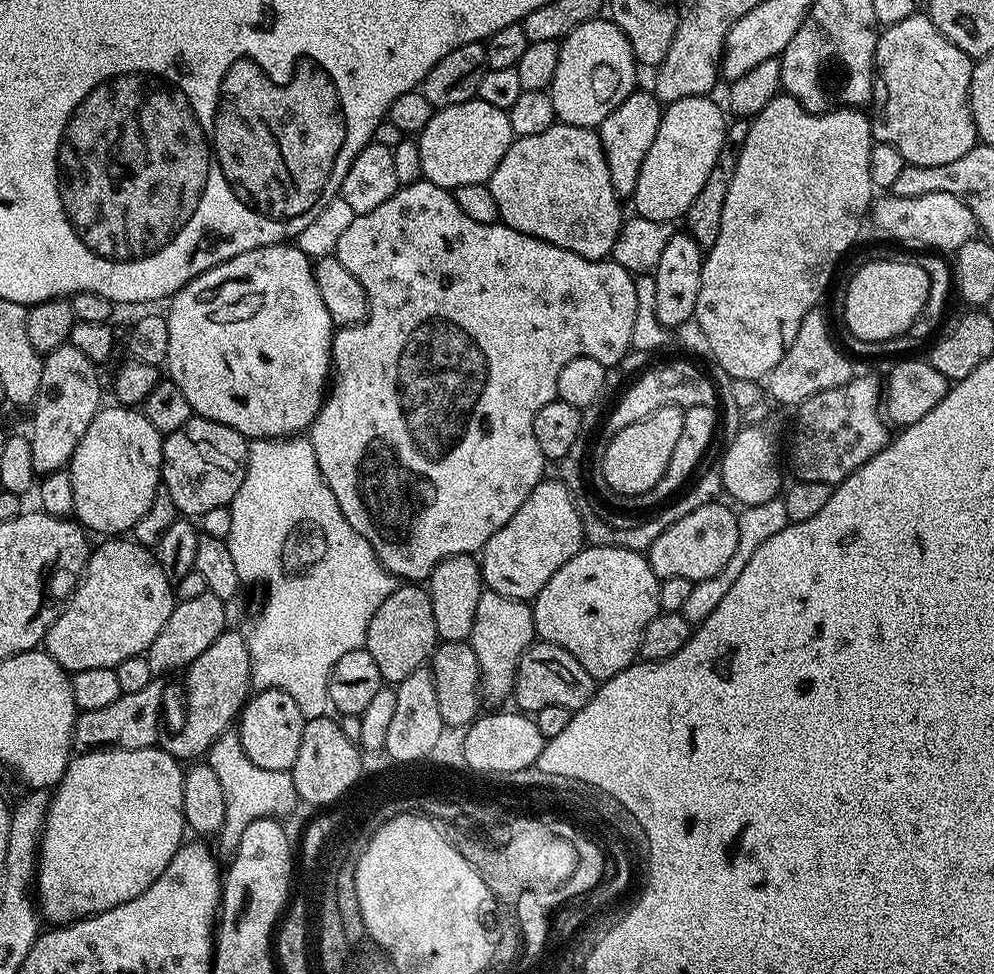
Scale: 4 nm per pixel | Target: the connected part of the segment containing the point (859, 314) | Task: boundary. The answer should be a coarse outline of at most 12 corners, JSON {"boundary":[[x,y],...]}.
{"boundary":[[915,259],[850,276],[843,327],[858,340],[910,330],[930,294]]}

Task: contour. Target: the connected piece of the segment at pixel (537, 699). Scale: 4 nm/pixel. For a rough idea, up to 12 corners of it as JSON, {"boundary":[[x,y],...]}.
{"boundary":[[536,642],[518,662],[511,699],[525,714],[575,710],[597,687],[562,646]]}

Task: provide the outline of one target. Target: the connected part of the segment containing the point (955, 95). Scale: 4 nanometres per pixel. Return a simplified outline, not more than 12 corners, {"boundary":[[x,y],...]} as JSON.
{"boundary":[[927,14],[876,38],[873,141],[946,166],[978,143],[973,57]]}

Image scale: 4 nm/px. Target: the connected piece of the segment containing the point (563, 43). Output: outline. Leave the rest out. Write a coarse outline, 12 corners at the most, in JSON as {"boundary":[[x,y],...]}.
{"boundary":[[614,21],[559,41],[556,119],[593,130],[637,91]]}

